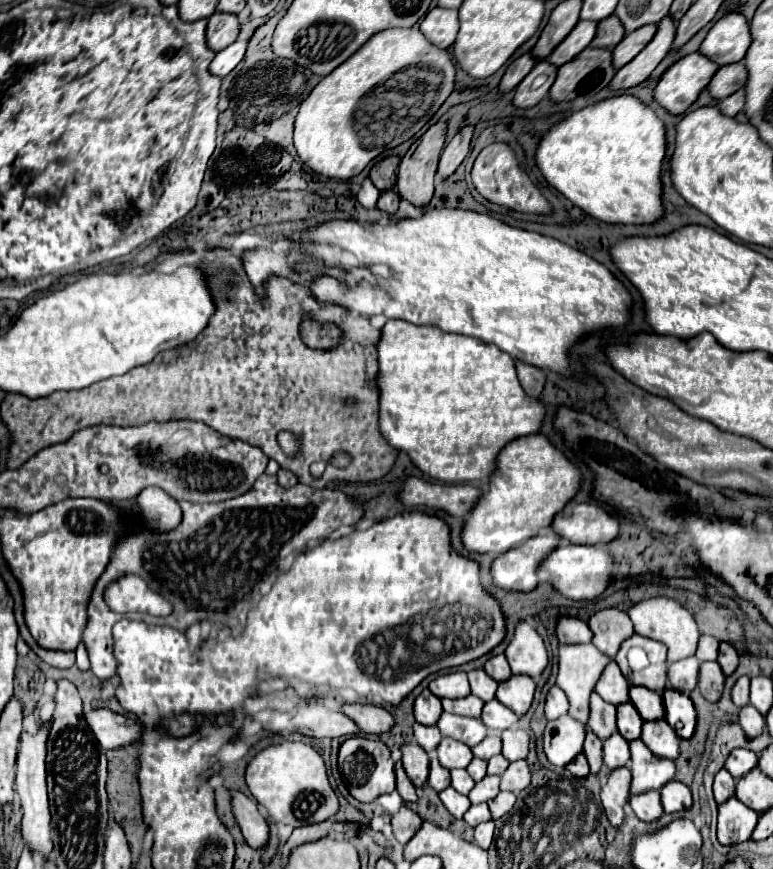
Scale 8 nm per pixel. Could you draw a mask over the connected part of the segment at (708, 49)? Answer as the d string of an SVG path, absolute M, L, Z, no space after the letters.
M729 12L719 18L713 28L707 32L699 52L717 62L719 66L733 64L745 58L751 42L749 42L749 22L741 14Z

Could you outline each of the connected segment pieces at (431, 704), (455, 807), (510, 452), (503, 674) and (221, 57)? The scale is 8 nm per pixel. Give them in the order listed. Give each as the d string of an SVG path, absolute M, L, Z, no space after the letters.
M423 690L417 698L415 698L415 706L413 706L413 714L415 714L415 720L419 724L435 724L441 716L443 708L441 708L441 700L431 694L429 690Z
M451 786L445 788L443 792L439 792L439 798L441 798L441 802L445 804L445 808L447 808L455 818L463 818L463 814L465 814L465 812L469 810L469 806L471 806L469 798L463 796L463 794L459 794L459 792L455 792Z
M527 434L507 442L507 446L497 454L495 472L489 476L485 492L465 518L461 528L463 548L469 554L477 552L497 558L505 550L523 544L527 538L551 524L553 516L575 496L579 482L579 470L557 452L545 436Z
M495 654L493 658L489 658L487 664L485 664L485 672L487 672L493 680L497 680L497 682L507 680L507 678L511 676L511 668L509 668L507 658L505 658L503 654Z
M237 40L237 42L233 42L231 46L227 46L225 50L221 50L221 52L217 52L217 56L215 56L215 60L211 62L211 66L209 66L209 72L211 74L215 74L215 76L227 76L241 60L243 60L243 56L245 56L245 52L247 52L247 40Z

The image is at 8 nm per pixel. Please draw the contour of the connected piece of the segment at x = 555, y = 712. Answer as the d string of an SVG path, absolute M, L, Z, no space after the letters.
M551 686L547 700L545 700L545 718L557 720L563 714L567 714L567 710L569 710L569 702L567 702L567 696L563 694L563 690L559 686Z

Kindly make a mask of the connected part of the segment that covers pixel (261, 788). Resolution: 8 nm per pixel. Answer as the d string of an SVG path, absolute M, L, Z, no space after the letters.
M281 742L261 750L245 770L245 782L257 804L267 810L273 822L283 822L293 828L329 820L339 800L327 780L325 764L319 752L303 742Z

